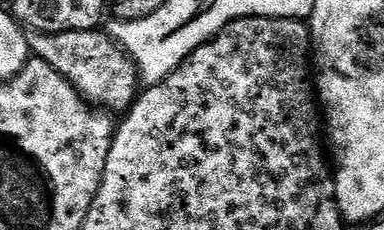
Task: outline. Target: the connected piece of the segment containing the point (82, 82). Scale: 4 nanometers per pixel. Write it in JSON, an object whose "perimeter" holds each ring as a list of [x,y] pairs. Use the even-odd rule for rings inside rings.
{"perimeter":[[[98,30],[64,34],[35,33],[30,38],[30,48],[60,77],[66,79],[87,103],[95,107],[104,106],[98,108],[105,108],[110,112],[122,109],[125,111],[132,107],[139,97],[139,70],[122,46],[114,38],[103,34]]]}

